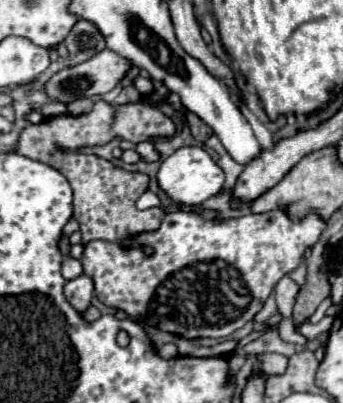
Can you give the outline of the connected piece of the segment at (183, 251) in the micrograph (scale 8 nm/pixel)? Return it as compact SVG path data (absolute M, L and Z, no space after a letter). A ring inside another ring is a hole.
M283 210L249 214L225 222L209 222L191 212L173 212L165 214L159 230L135 236L129 248L121 248L115 242L103 240L89 242L81 256L81 264L85 274L95 284L95 296L105 306L123 310L131 318L141 318L141 322L149 326L157 326L163 332L171 332L189 340L205 336L227 338L243 324L253 320L267 296L273 292L275 284L299 266L305 248L313 246L323 230L325 222L315 212L307 214L301 222L291 222ZM141 246L151 246L153 254L143 254Z

